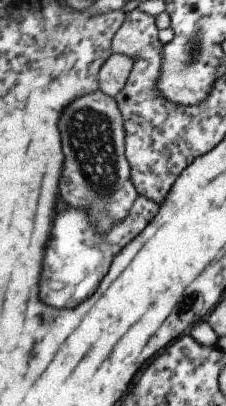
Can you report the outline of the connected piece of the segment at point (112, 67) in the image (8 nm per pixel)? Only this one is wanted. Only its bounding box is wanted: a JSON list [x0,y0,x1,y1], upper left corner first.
[99,53,133,98]

